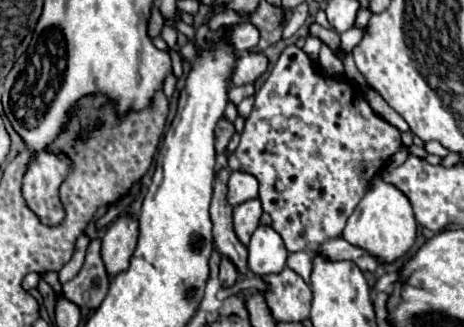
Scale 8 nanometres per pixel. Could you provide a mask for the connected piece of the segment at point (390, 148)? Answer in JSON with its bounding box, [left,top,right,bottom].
[228,47,402,251]

